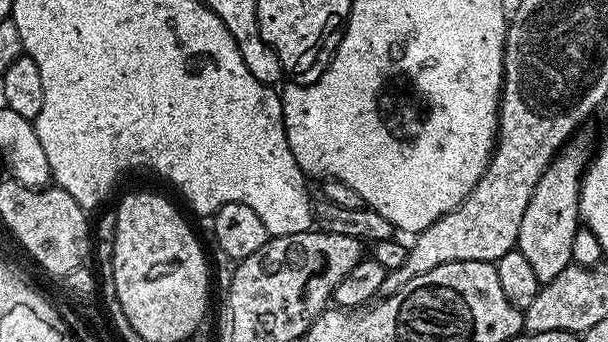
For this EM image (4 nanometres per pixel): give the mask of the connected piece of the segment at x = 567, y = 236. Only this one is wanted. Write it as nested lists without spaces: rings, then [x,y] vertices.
[[[567,143],[544,171],[532,199],[520,222],[520,235],[516,248],[528,259],[532,271],[536,271],[539,283],[556,279],[573,262],[572,241],[580,228],[578,204],[582,198],[582,178],[592,157],[592,149],[586,145]]]

